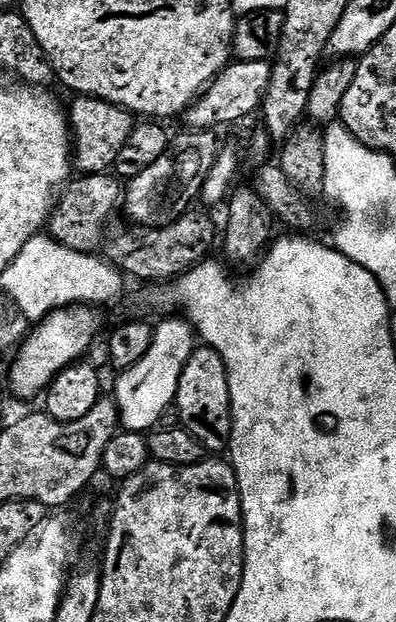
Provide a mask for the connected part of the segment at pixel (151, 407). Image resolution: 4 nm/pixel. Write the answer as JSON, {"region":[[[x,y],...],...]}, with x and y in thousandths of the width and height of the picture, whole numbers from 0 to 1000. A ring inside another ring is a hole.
{"region":[[[470,511],[422,513],[391,526],[386,555],[376,568],[336,587],[336,593],[298,598],[285,640],[301,654],[301,678],[323,693],[379,695],[402,686],[402,674],[417,662],[434,659],[449,632],[449,616],[470,582],[497,559],[492,527]]]}

